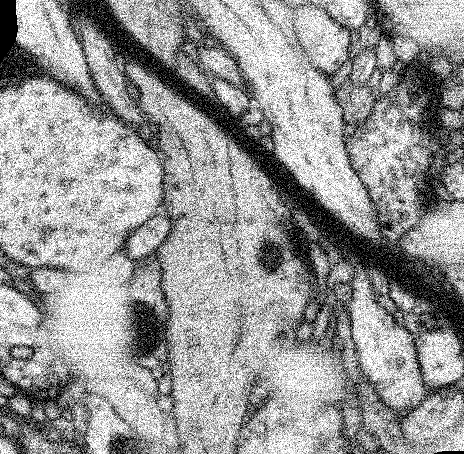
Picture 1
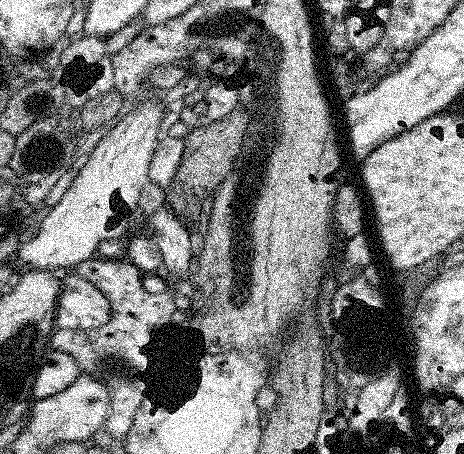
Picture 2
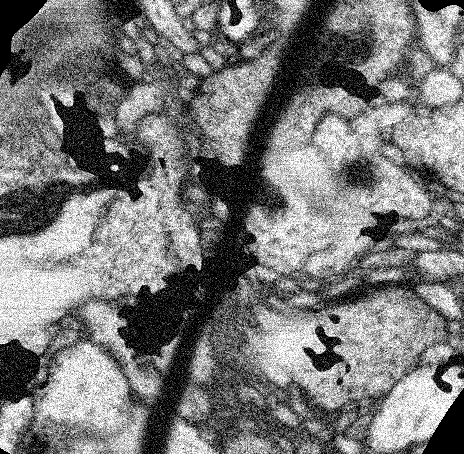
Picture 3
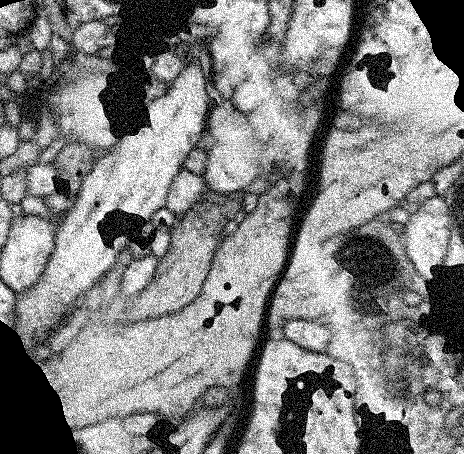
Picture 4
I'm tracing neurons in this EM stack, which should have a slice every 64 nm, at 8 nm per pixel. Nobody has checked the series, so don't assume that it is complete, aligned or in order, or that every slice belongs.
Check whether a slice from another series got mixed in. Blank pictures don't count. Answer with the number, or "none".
3

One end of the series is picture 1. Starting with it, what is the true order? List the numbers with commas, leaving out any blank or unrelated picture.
1, 4, 2

